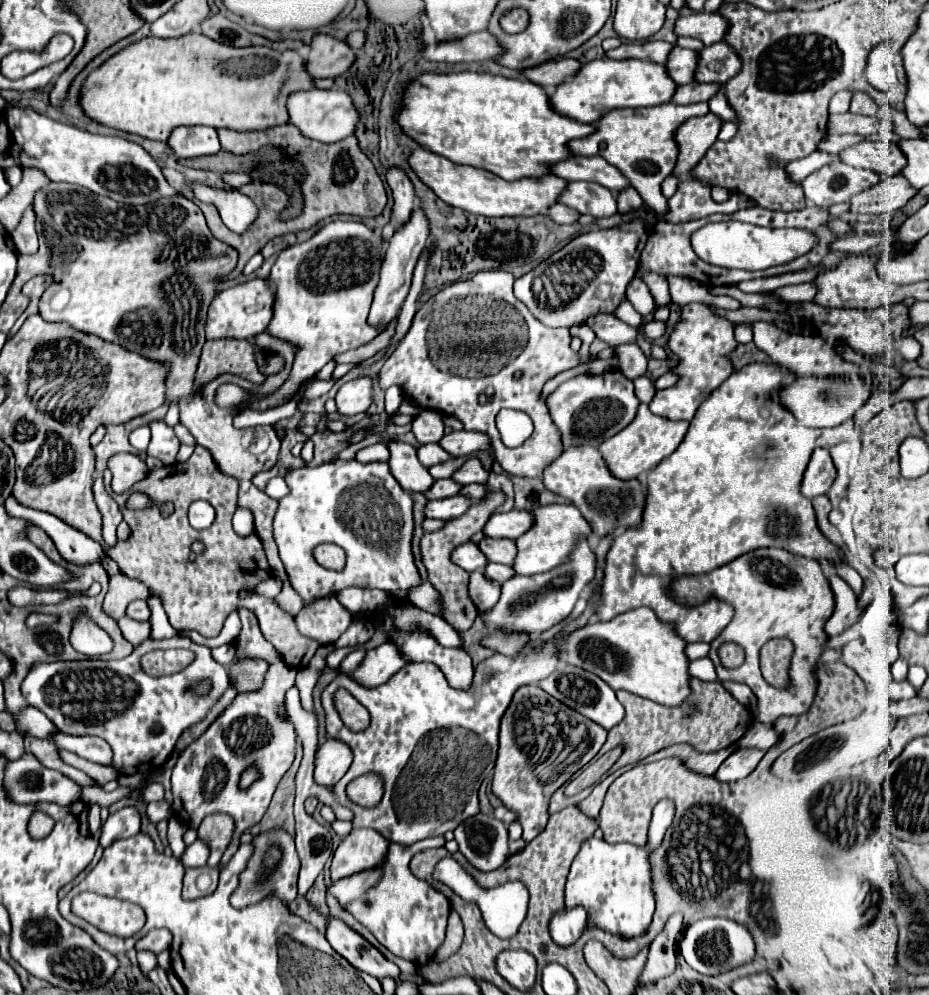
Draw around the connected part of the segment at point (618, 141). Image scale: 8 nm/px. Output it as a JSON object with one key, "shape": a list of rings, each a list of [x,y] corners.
{"shape":[[[668,102],[650,108],[620,108],[616,112],[608,112],[598,122],[598,132],[580,140],[572,140],[570,150],[582,156],[602,156],[604,160],[620,168],[624,176],[628,176],[632,186],[640,192],[642,200],[650,204],[662,218],[668,214],[668,200],[660,194],[660,184],[668,174],[672,174],[676,166],[678,158],[678,144],[674,140],[676,128],[684,124],[688,118],[704,116],[708,112],[710,108],[706,102],[688,106]]]}

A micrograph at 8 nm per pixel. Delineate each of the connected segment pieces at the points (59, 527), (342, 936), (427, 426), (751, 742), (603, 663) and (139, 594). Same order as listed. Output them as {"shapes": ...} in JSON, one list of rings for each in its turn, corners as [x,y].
{"shapes":[[[[14,496],[6,500],[6,510],[8,514],[26,518],[34,526],[42,528],[54,540],[60,556],[64,556],[66,562],[72,562],[76,566],[88,566],[88,564],[96,564],[104,560],[104,550],[98,542],[94,542],[80,530],[68,526],[60,518],[42,510],[32,510],[28,506],[22,506]]],[[[328,916],[326,938],[332,944],[332,948],[360,972],[368,972],[376,978],[384,978],[384,976],[398,978],[400,974],[398,966],[386,960],[378,948],[374,948],[366,938],[362,938],[356,930],[352,930],[340,918]]],[[[422,410],[412,422],[412,432],[420,444],[440,442],[444,436],[442,416],[438,412],[432,412],[432,410]]],[[[752,722],[750,728],[744,732],[740,738],[740,746],[754,746],[766,752],[766,748],[772,748],[778,742],[778,734],[772,724],[762,724],[762,722]]],[[[636,608],[626,614],[616,616],[610,622],[592,622],[580,630],[576,630],[572,636],[568,636],[566,642],[562,642],[562,660],[566,664],[580,666],[584,670],[592,670],[596,676],[600,676],[604,682],[608,682],[614,690],[628,690],[636,696],[648,698],[652,702],[658,702],[662,706],[682,706],[690,696],[690,658],[686,656],[688,642],[678,636],[674,624],[664,624],[658,620],[658,616],[652,612],[652,608]]],[[[118,574],[118,576],[109,578],[108,591],[102,602],[102,608],[112,620],[118,622],[124,616],[126,606],[136,598],[140,598],[140,600],[148,598],[148,590],[144,588],[144,584],[140,580],[130,580],[130,578]]]]}

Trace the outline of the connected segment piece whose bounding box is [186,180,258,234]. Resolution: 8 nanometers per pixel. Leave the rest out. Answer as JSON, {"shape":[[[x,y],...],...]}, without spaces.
{"shape":[[[188,180],[186,184],[190,186],[196,200],[216,206],[224,224],[236,233],[244,233],[258,216],[258,208],[254,200],[250,200],[250,196],[242,194],[236,188],[230,186],[220,188],[194,180]]]}

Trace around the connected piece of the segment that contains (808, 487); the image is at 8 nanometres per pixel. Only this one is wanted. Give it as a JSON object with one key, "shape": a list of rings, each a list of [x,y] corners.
{"shape":[[[816,448],[812,452],[810,464],[808,464],[804,480],[802,480],[802,494],[806,498],[828,494],[834,480],[836,480],[836,468],[832,464],[828,448]]]}

